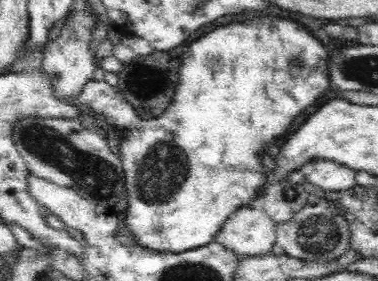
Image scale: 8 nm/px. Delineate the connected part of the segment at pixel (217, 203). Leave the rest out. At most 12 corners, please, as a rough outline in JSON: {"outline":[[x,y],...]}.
{"outline":[[289,18],[217,26],[119,138],[135,245],[185,252],[258,204],[260,153],[330,90]]}

